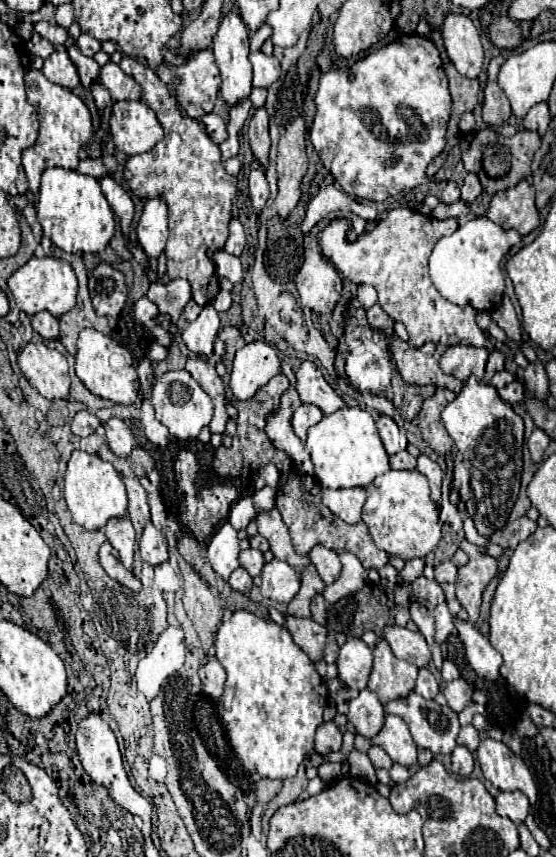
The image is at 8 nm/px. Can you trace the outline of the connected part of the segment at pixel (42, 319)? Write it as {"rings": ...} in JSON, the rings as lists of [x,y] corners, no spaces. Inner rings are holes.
{"rings":[[[47,311],[35,313],[33,315],[33,329],[43,337],[43,339],[57,339],[59,337],[59,319],[53,317]]]}

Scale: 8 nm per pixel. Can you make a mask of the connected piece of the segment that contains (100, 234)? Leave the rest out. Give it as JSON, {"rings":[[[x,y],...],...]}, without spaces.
{"rings":[[[47,167],[41,177],[35,209],[37,221],[43,227],[43,235],[49,237],[65,253],[99,253],[107,247],[115,233],[115,213],[111,211],[101,191],[99,179],[87,177],[79,171]]]}

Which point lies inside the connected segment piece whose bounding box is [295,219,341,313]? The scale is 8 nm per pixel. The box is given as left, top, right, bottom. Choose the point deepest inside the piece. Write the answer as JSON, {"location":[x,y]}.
{"location":[319,285]}

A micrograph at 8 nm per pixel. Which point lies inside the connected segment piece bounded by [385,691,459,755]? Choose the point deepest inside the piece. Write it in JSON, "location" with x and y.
{"location":[434,727]}

